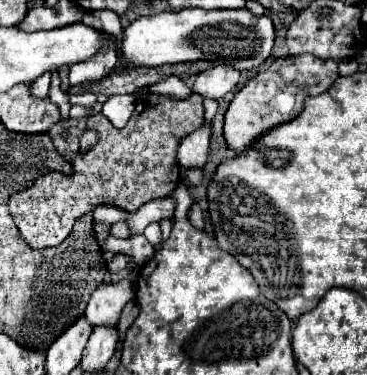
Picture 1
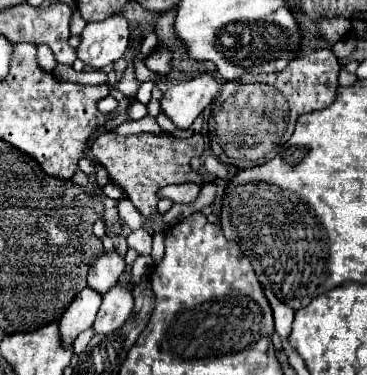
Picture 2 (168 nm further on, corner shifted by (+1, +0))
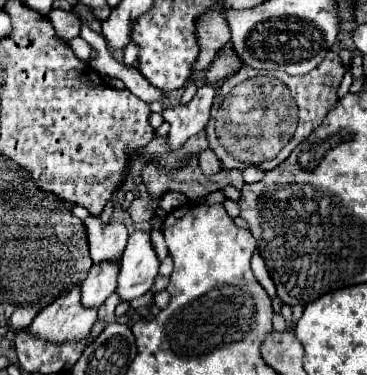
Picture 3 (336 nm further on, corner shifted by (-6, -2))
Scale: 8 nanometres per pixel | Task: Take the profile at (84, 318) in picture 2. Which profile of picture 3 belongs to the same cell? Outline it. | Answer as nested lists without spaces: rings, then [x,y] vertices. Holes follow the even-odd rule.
[[[94,263],[92,271],[82,283],[82,303],[84,307],[98,309],[110,293],[116,291],[120,265],[118,263]]]

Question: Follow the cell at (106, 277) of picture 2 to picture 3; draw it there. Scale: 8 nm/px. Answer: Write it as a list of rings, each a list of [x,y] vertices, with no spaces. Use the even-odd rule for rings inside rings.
[[[88,217],[84,219],[84,227],[90,245],[90,257],[94,263],[122,257],[128,239],[128,229],[122,221],[104,223],[100,217]]]

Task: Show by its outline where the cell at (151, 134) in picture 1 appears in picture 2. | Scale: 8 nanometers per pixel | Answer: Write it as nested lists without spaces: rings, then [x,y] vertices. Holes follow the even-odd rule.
[[[103,133],[91,145],[93,159],[103,165],[109,173],[109,181],[119,185],[123,193],[131,199],[141,215],[149,219],[147,228],[155,233],[163,231],[162,215],[157,209],[157,191],[165,185],[181,185],[181,183],[201,183],[203,177],[189,169],[191,157],[199,157],[205,147],[205,137],[201,133],[193,133],[189,139],[177,139],[171,133],[139,133],[121,137],[117,133]]]

